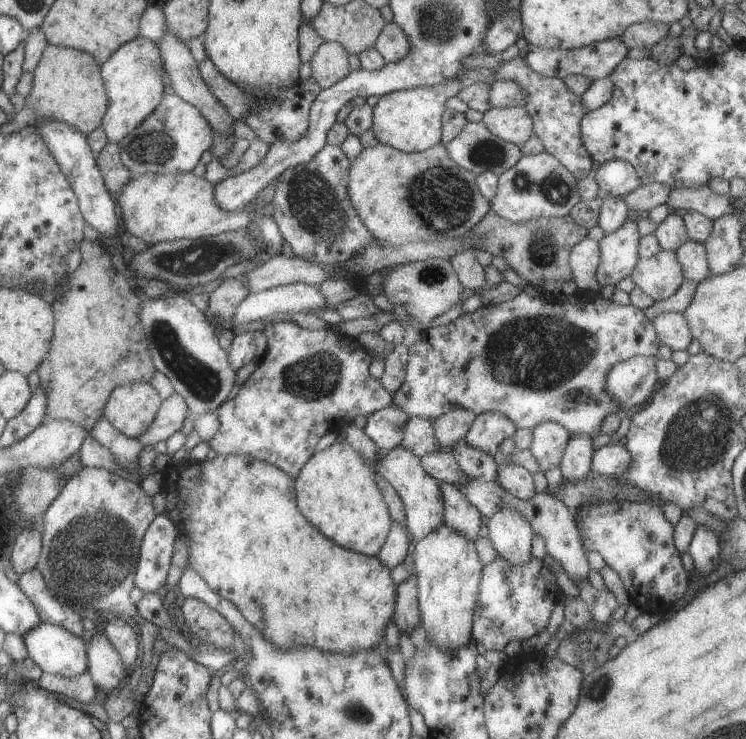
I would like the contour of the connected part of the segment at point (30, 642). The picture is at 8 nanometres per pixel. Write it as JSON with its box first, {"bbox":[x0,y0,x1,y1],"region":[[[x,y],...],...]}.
{"bbox":[22,622,88,678],"region":[[[40,622],[22,638],[29,657],[43,672],[72,678],[88,670],[86,642],[62,626]]]}

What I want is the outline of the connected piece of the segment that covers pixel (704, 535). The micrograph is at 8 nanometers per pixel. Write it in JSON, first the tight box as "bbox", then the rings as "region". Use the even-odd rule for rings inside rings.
{"bbox":[688,526,720,576],"region":[[[696,526],[694,538],[688,548],[688,554],[694,560],[695,572],[708,576],[720,564],[720,544],[718,536],[706,526]]]}

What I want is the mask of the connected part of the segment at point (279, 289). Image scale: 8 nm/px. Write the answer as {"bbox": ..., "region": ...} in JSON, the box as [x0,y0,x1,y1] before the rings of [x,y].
{"bbox":[231,283,326,328],"region":[[[306,283],[280,285],[246,296],[246,300],[236,307],[231,324],[234,324],[235,328],[252,320],[266,319],[279,312],[315,314],[318,310],[325,309],[325,306],[326,298],[320,293],[317,285]]]}

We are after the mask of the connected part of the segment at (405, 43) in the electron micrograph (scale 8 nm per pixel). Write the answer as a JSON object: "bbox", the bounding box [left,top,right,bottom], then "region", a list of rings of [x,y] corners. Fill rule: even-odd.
{"bbox":[374,21,410,64],"region":[[[392,21],[384,25],[374,48],[382,54],[388,64],[398,63],[406,58],[410,50],[410,40],[402,28]]]}

